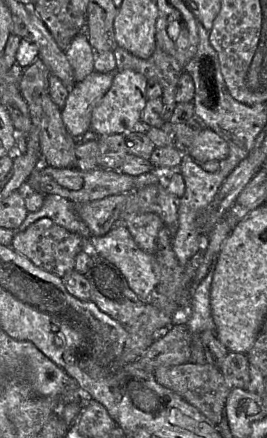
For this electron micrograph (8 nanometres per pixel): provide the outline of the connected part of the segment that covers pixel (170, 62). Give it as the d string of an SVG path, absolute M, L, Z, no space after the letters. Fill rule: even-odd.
M119 46L113 53L117 70L133 70L147 79L158 81L162 87L162 119L167 123L176 107L176 87L180 76L184 72L184 67L174 57L158 47L147 59L134 56Z

